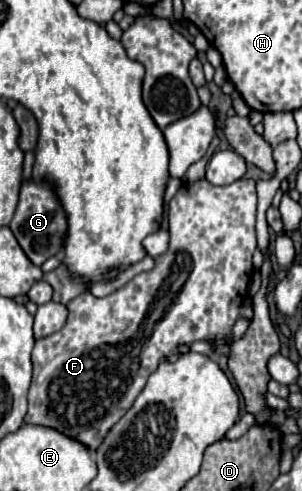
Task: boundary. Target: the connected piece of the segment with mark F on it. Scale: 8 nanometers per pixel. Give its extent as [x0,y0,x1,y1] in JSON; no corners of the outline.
[25,179,256,451]

